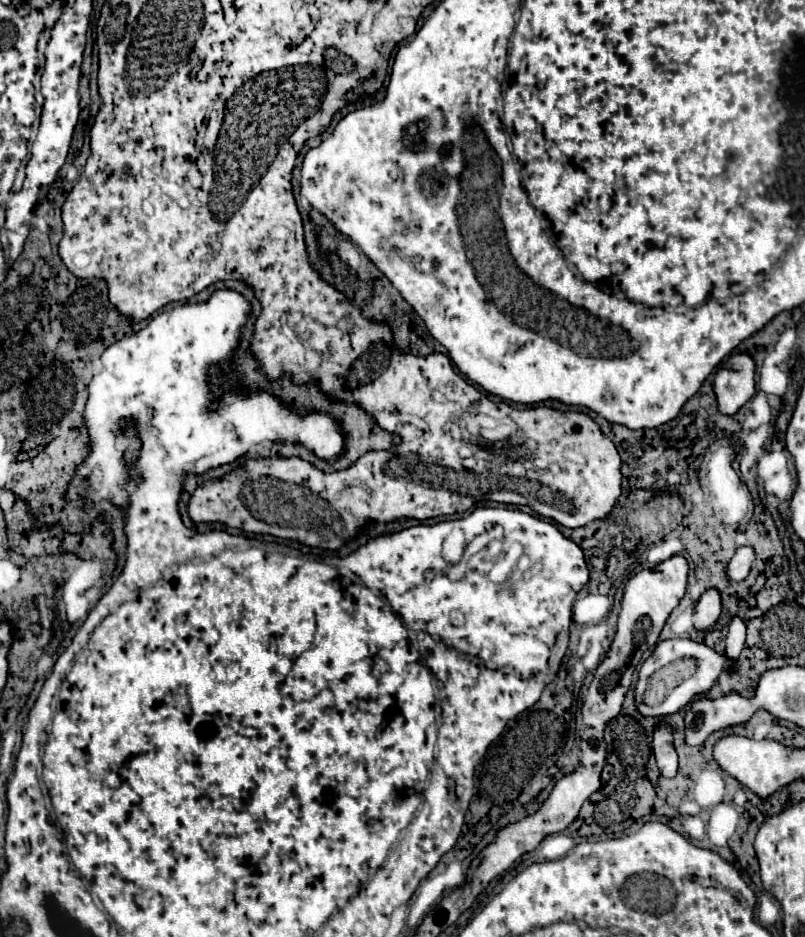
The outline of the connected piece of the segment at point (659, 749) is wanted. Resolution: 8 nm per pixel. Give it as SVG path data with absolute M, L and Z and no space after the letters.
M660 724L654 732L654 740L652 740L652 750L656 756L656 764L658 770L664 778L672 778L678 772L678 756L672 744L672 728L668 724Z

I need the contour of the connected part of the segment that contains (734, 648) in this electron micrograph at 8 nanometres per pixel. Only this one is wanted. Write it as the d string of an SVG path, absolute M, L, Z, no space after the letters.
M738 616L732 618L730 626L728 626L728 636L725 641L725 652L728 658L738 658L746 640L746 622Z

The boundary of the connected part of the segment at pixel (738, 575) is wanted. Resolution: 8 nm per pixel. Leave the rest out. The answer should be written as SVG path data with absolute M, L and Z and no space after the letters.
M742 546L736 550L736 554L732 556L732 560L726 566L726 578L730 582L740 582L748 576L750 568L752 568L752 560L754 560L754 550L750 546Z

